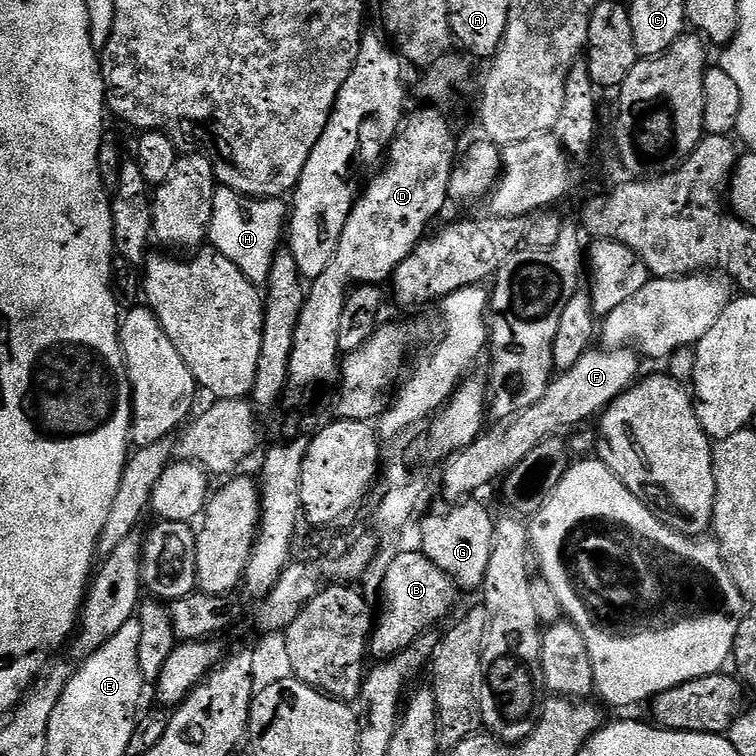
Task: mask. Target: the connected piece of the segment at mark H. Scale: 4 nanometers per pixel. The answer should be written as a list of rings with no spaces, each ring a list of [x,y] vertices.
[[[217,187],[207,243],[222,253],[254,285],[267,285],[270,266],[281,251],[290,208],[283,199],[258,200],[240,195],[232,188]]]

